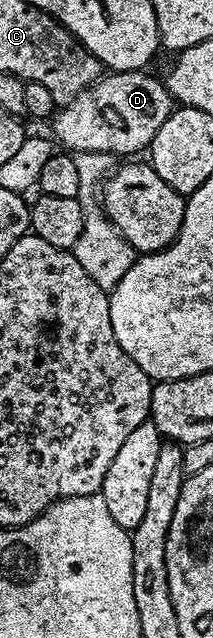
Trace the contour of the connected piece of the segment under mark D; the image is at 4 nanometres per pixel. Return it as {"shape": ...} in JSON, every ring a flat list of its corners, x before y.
{"shape":[[135,69,133,71,123,71,123,72,114,72,108,73,103,77,100,77,99,81,95,84,91,84,90,87,86,88,85,91,82,91,81,94,77,96,73,100,73,102,69,105,64,105,60,107,54,118,52,119,53,122,53,134,52,137,58,142,58,140,62,143,60,144,64,149,74,153,81,153,81,152,108,152,112,156,118,156,118,154,135,154,141,150,146,151,156,136,157,131,165,124,168,118,171,116,175,109,175,100,171,96,170,92,165,86,165,83,162,79,158,80,151,76,150,71,144,69]]}

